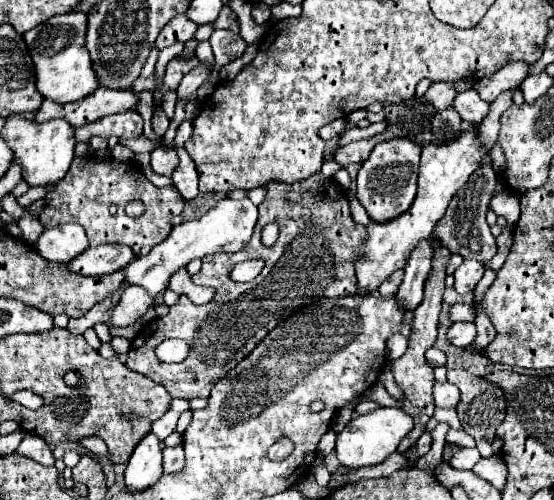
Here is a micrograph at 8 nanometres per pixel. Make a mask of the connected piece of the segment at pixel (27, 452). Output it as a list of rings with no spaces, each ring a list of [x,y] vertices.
[[[27,433],[27,435],[23,437],[23,441],[21,441],[17,453],[35,459],[35,461],[41,463],[41,465],[55,465],[55,457],[53,457],[51,449],[49,449],[47,443],[45,443],[41,437],[37,437],[37,435],[29,435],[29,433]]]

